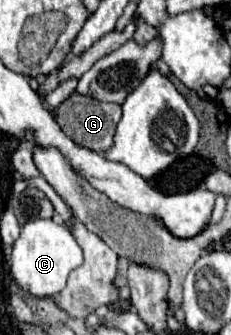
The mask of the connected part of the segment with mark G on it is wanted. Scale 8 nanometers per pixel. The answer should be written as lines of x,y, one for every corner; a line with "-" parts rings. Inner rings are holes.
72,93
58,109
56,109
56,121
60,129
82,147
88,147
98,153
106,153
114,143
114,131
122,117
122,109
116,103
100,103
98,99
92,99
88,95

